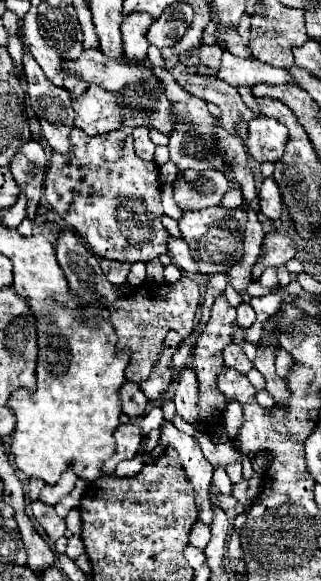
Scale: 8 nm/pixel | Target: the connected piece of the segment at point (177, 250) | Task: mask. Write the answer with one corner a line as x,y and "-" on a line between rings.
168,235
168,253
172,257
172,263
176,267
180,267
182,271
200,273
194,259
190,257
190,249
188,249
188,243
184,243
184,239
176,239
176,237

